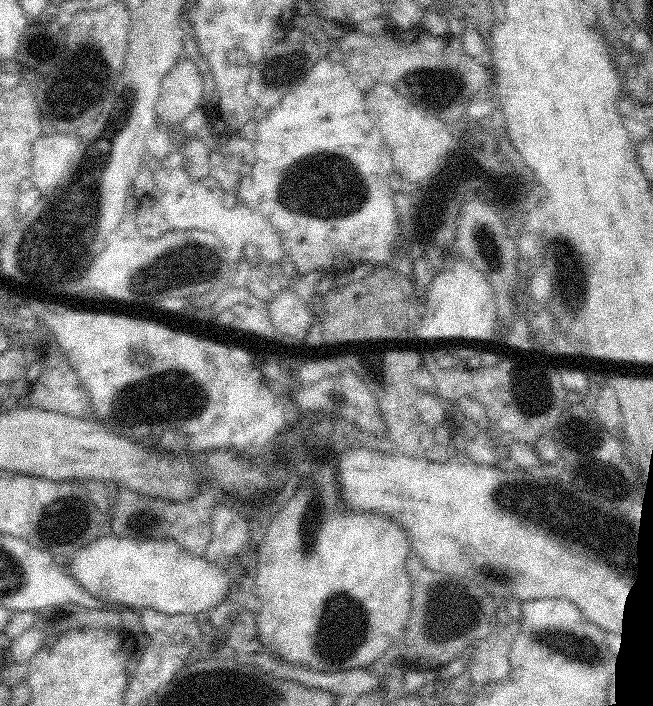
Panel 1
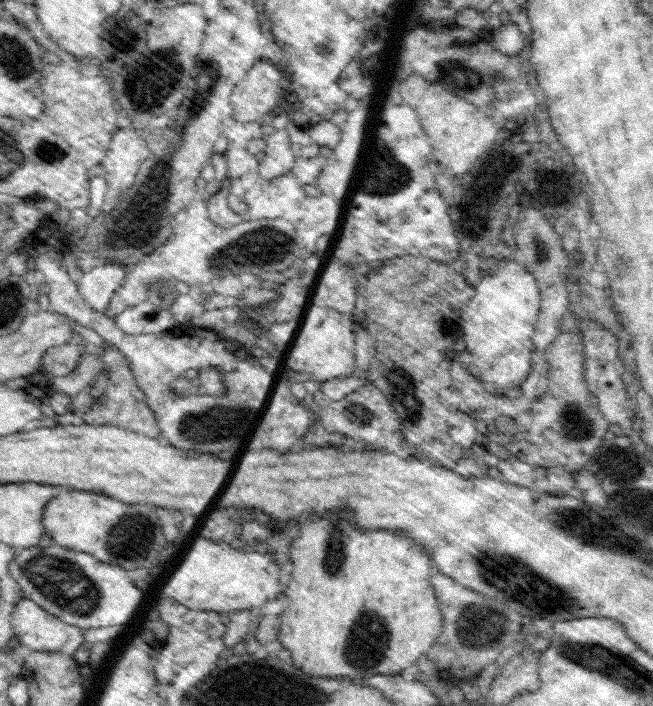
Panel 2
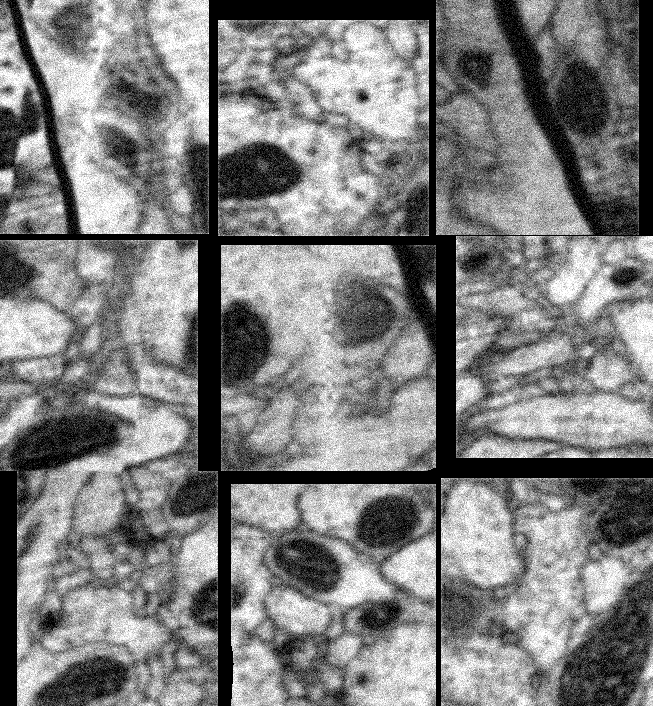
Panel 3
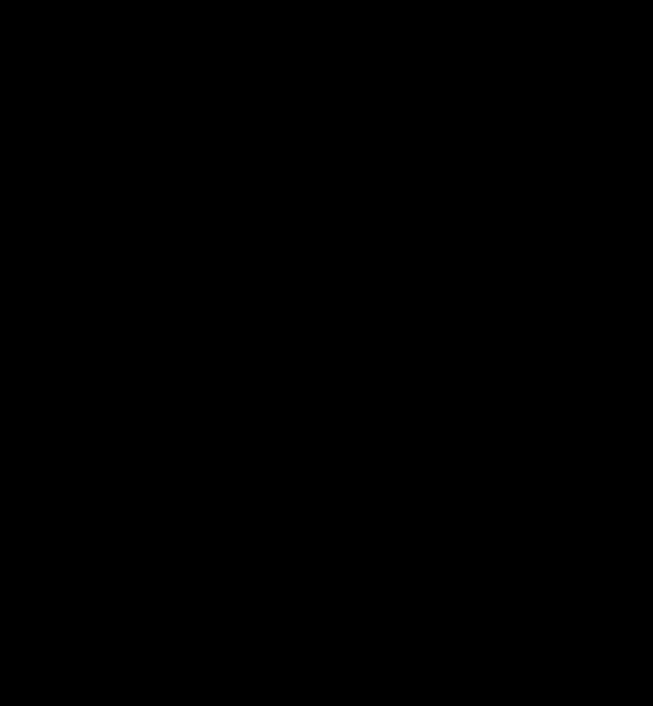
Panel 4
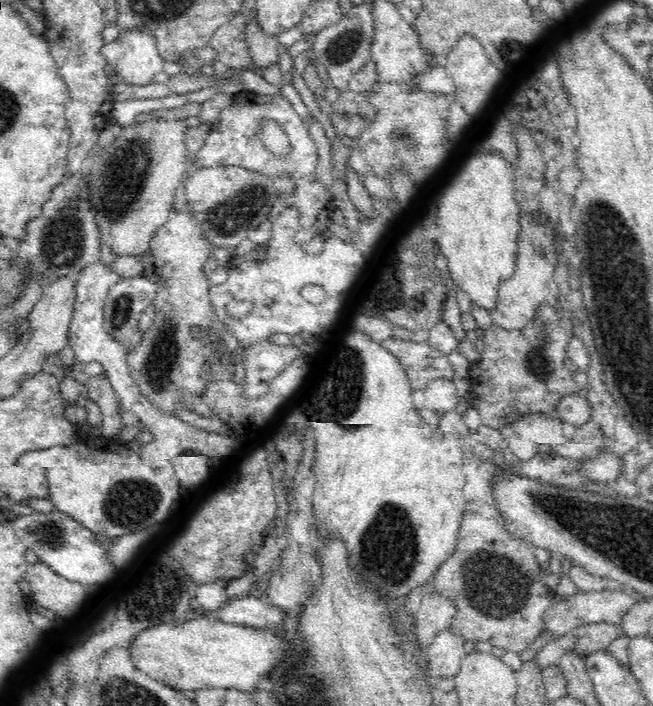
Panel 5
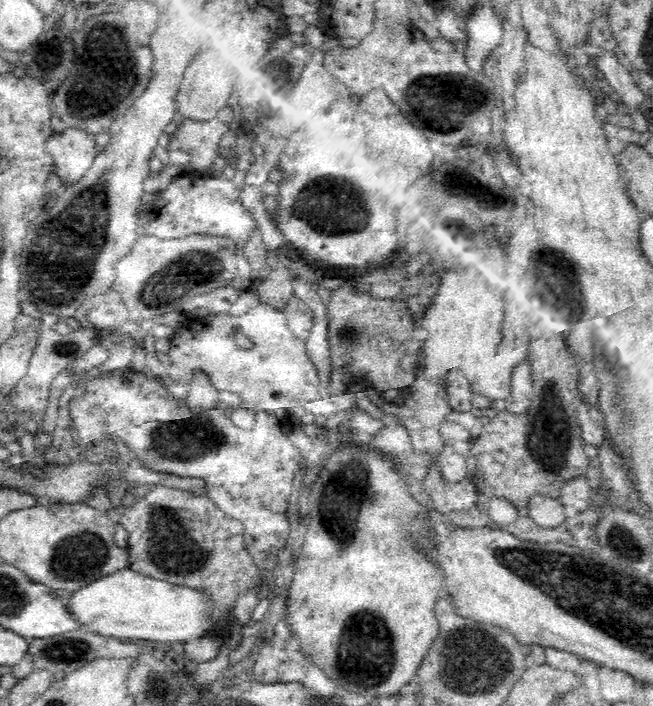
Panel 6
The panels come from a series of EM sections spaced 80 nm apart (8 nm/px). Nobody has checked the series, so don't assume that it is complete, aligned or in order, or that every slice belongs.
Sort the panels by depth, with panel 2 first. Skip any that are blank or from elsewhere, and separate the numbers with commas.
2, 1, 3, 6, 5

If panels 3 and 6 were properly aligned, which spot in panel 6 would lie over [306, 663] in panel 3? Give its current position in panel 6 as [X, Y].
[1, 694]

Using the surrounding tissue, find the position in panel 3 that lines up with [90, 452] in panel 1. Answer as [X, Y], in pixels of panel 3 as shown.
[646, 427]

